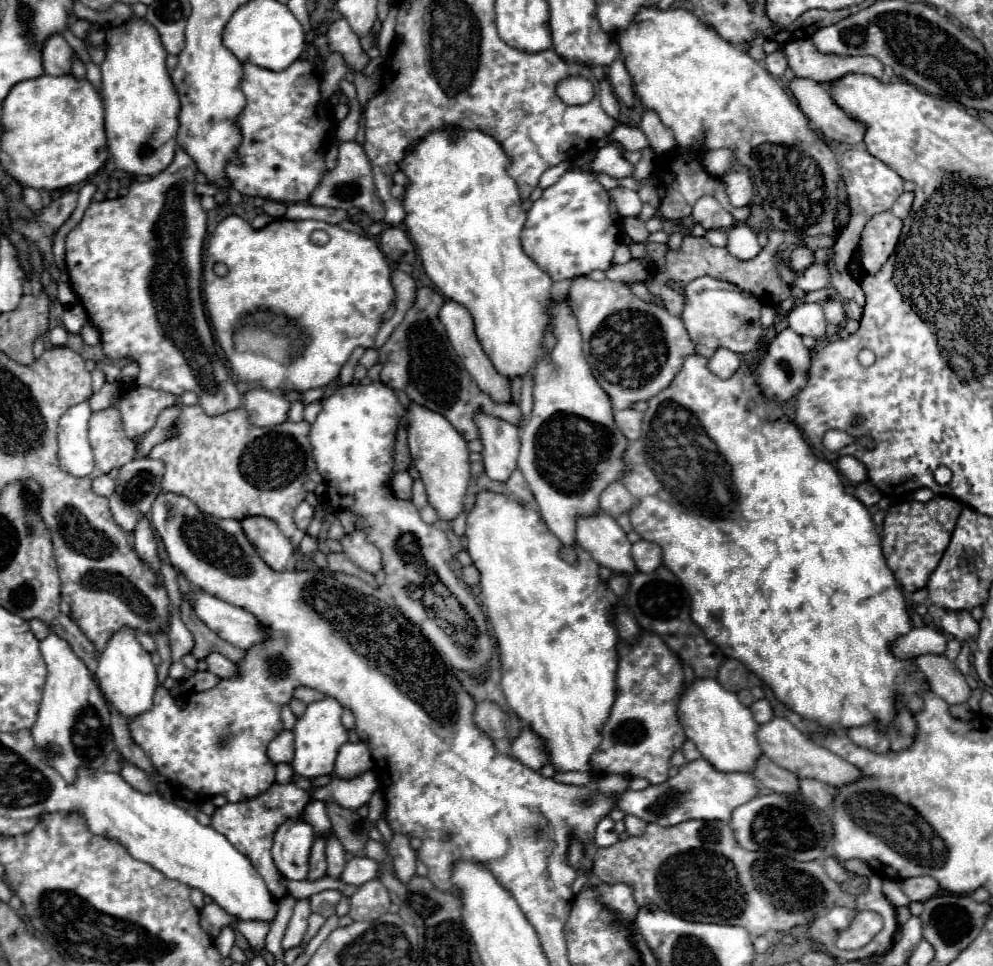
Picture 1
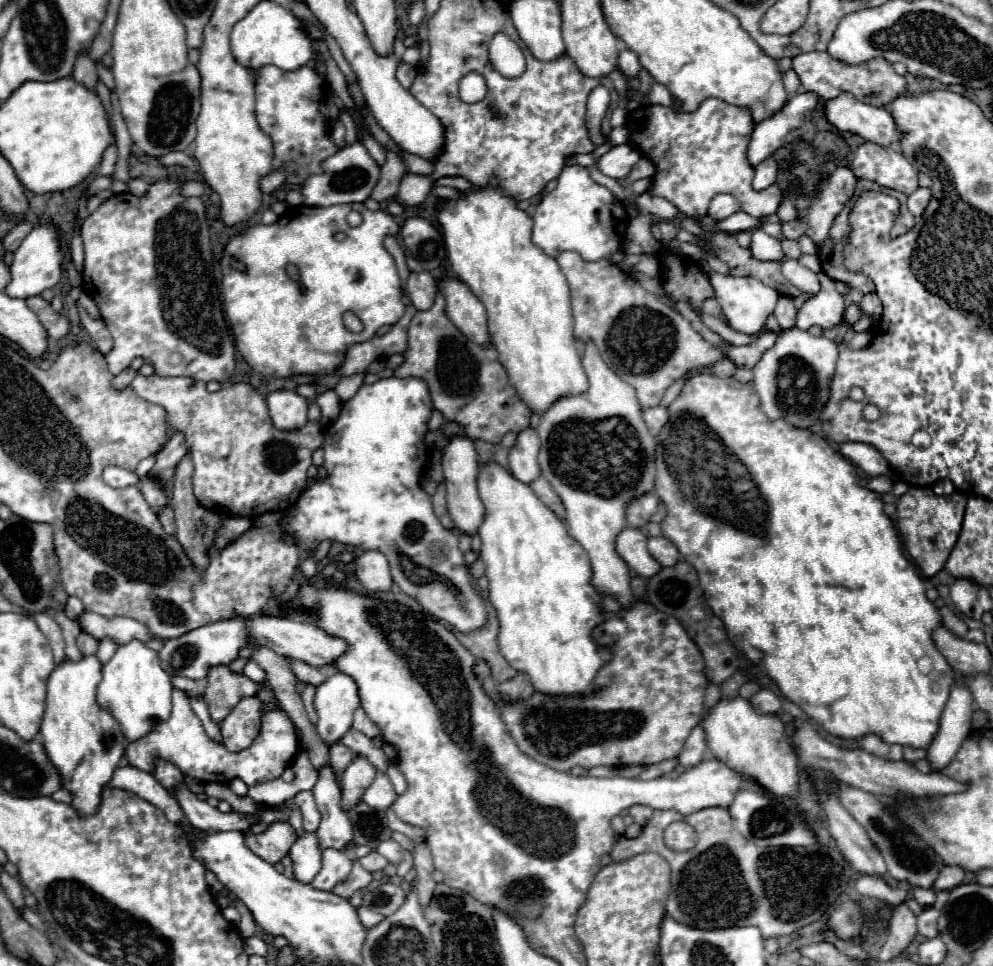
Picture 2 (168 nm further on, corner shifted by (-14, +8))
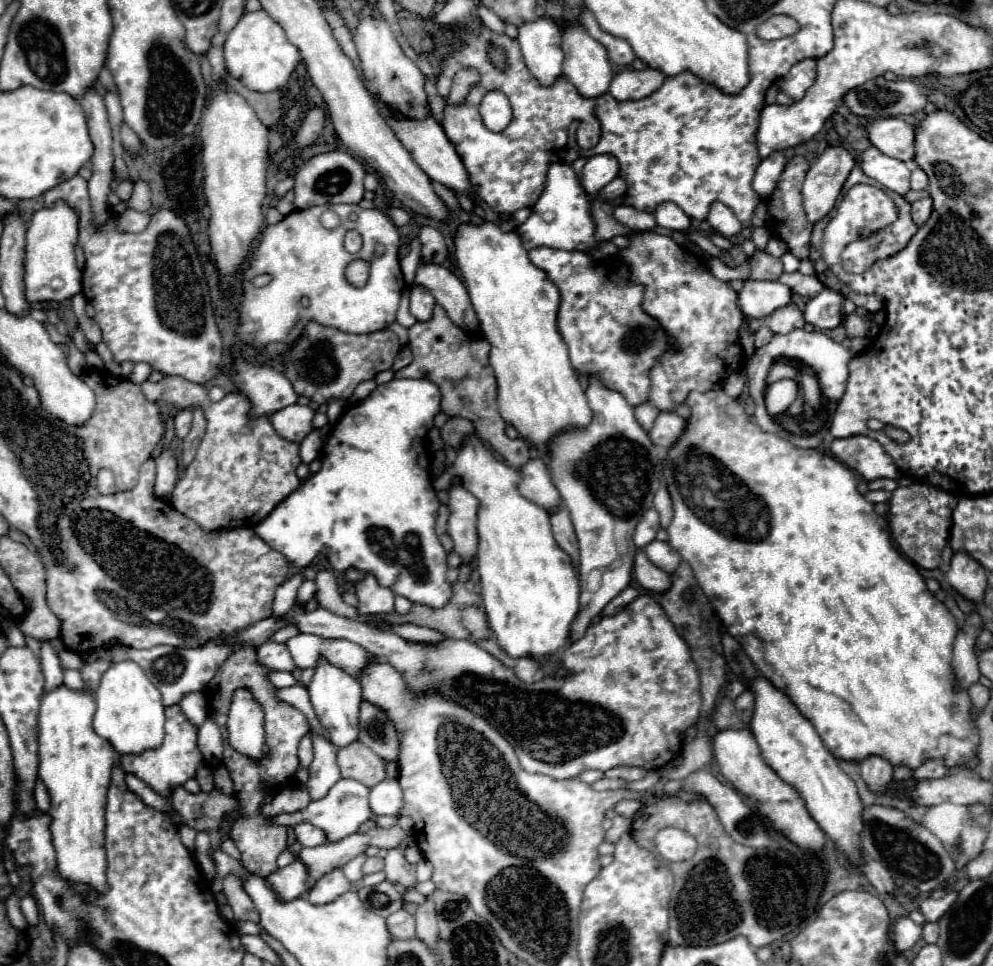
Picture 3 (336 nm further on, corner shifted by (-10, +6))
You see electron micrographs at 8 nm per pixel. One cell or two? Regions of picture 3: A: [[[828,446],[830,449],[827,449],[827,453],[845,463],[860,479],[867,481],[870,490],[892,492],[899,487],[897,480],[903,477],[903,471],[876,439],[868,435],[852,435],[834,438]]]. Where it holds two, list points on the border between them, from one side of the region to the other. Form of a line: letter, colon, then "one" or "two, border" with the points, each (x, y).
A: two, border (897, 479), (883, 477), (874, 478), (868, 482)

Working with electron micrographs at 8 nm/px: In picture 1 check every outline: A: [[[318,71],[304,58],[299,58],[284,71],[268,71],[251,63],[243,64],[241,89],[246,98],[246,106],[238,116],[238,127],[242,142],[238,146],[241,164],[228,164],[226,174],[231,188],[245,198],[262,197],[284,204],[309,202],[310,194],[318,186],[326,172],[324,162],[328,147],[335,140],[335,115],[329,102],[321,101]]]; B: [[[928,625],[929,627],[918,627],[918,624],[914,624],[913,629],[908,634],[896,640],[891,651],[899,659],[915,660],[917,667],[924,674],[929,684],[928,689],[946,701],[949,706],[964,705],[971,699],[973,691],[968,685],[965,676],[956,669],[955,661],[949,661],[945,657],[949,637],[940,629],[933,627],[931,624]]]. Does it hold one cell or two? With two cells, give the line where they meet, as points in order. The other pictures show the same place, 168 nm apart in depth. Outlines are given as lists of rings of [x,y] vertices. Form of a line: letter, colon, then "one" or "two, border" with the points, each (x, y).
A: one
B: two, border (944, 656), (929, 653), (917, 656), (915, 659)

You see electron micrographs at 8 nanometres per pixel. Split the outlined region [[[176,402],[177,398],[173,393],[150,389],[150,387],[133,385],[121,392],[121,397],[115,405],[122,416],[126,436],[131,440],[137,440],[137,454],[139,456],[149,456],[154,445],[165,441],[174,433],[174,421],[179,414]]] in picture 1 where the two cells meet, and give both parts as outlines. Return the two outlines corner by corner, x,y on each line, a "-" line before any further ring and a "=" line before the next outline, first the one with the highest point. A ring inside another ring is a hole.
133,385
121,392
115,405
122,416
126,436
131,440
140,440
154,427
160,413
176,405
176,402
173,393
=
170,406
160,413
156,420
156,424
150,431
147,431
140,440
137,440
137,454
141,457
149,456
150,450
161,441
174,433
174,421
179,414
179,407

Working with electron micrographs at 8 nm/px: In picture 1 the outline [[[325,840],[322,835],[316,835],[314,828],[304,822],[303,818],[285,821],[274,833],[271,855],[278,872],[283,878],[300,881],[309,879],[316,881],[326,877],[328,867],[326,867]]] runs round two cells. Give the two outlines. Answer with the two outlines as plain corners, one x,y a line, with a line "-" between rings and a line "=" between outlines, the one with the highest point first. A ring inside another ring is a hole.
303,818
285,821
274,833
271,855
283,878
300,881
309,873
309,858
316,834
=
316,835
309,858
309,873
307,879
310,881
322,879
323,877
326,877
326,874
328,873
325,850
324,837
322,835

